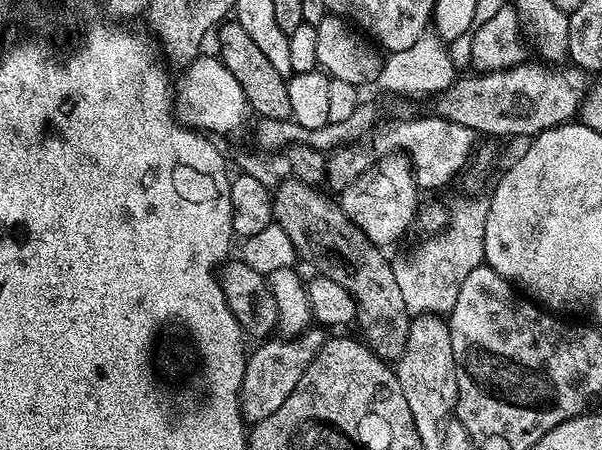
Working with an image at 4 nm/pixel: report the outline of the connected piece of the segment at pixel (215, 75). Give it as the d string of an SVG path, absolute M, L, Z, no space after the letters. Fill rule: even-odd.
M200 54L198 59L186 67L182 75L183 80L180 83L178 80L177 90L174 92L175 113L182 126L215 136L231 135L246 125L249 108L245 93L241 93L237 77L233 77L229 69L225 69L218 57L214 54Z

